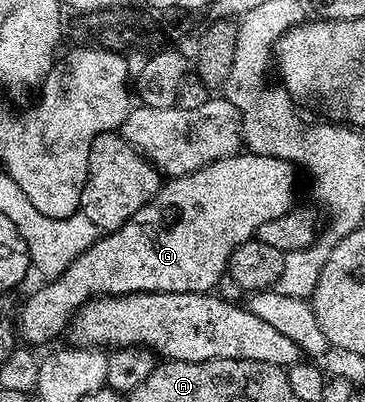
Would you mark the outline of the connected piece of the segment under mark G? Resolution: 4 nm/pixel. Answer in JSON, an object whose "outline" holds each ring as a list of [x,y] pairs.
{"outline":[[[247,151],[239,152],[232,157],[222,157],[218,161],[213,161],[210,165],[200,167],[196,171],[186,173],[182,177],[176,177],[167,180],[162,188],[158,190],[146,206],[140,211],[136,211],[136,215],[132,215],[132,219],[128,219],[128,223],[124,223],[120,228],[113,230],[109,235],[101,236],[93,246],[84,253],[84,255],[74,261],[72,267],[68,271],[61,274],[59,277],[47,280],[43,289],[38,289],[26,302],[22,305],[22,325],[20,321],[20,333],[31,341],[29,344],[42,345],[45,341],[50,341],[53,337],[58,337],[67,332],[68,326],[78,308],[85,305],[87,301],[96,297],[124,297],[128,293],[209,293],[218,284],[218,280],[227,272],[230,264],[230,257],[236,251],[238,245],[243,245],[248,240],[251,240],[257,234],[258,229],[264,223],[268,223],[268,219],[276,219],[290,212],[295,208],[294,201],[294,172],[295,166],[291,162],[280,158],[270,158],[264,155],[249,153]]]}

